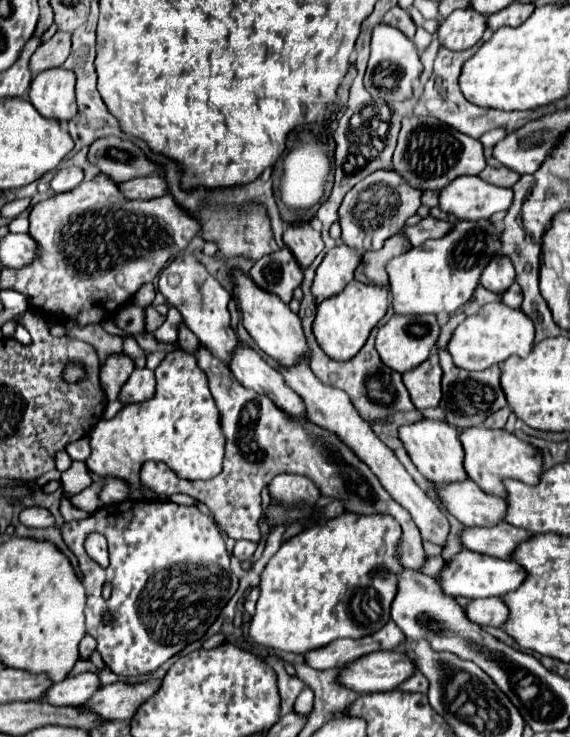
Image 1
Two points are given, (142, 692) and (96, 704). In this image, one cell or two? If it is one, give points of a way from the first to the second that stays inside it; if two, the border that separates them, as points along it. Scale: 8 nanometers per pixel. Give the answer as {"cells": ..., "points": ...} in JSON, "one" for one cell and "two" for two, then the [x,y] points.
{"cells":"one","points":[[114,699],[97,706]]}

